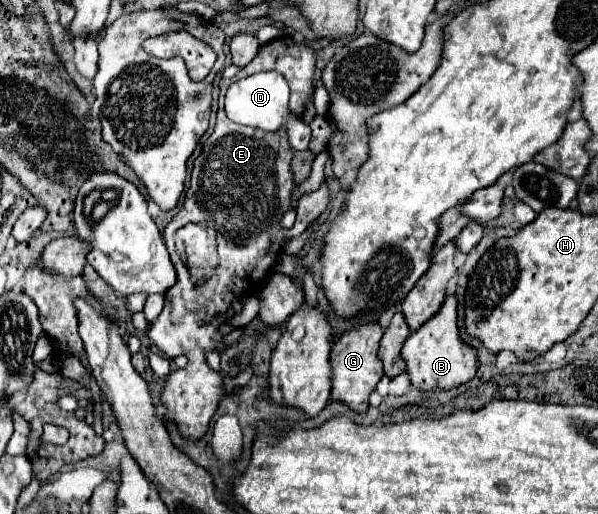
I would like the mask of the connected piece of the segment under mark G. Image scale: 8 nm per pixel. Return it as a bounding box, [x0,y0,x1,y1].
[331,321,383,413]

